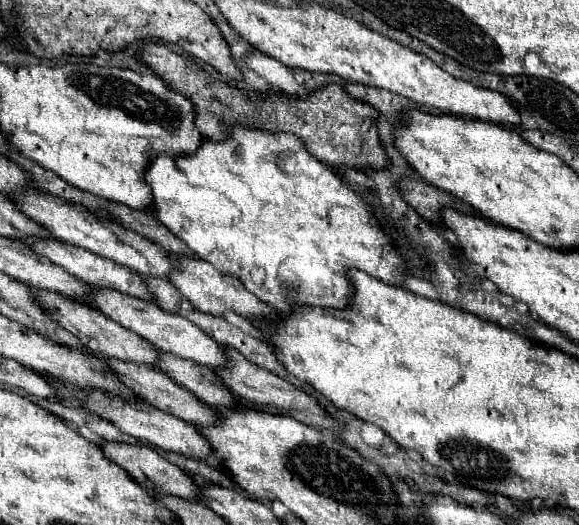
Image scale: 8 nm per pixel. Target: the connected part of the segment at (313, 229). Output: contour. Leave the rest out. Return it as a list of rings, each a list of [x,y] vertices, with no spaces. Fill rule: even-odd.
[[[236,125],[236,127],[230,129],[228,137],[222,139],[222,141],[214,143],[212,139],[202,139],[200,147],[194,153],[178,155],[178,157],[158,153],[158,157],[154,161],[150,161],[150,165],[144,169],[144,181],[152,189],[152,205],[148,207],[148,213],[154,219],[158,219],[178,239],[182,239],[202,261],[208,261],[220,273],[226,273],[230,277],[238,277],[250,293],[254,293],[260,301],[266,301],[272,309],[278,309],[278,313],[290,311],[292,305],[336,307],[336,309],[346,307],[348,305],[346,301],[350,301],[350,297],[352,297],[352,285],[348,283],[348,277],[346,277],[348,269],[360,269],[360,271],[364,271],[364,273],[368,273],[376,279],[386,281],[386,283],[402,285],[400,277],[404,275],[404,261],[394,251],[392,241],[380,231],[378,221],[370,211],[370,205],[360,195],[356,195],[344,181],[340,181],[330,167],[326,167],[324,163],[320,163],[318,159],[308,155],[302,141],[292,133],[270,133],[270,131],[262,131],[262,129],[254,129],[254,127]]]

